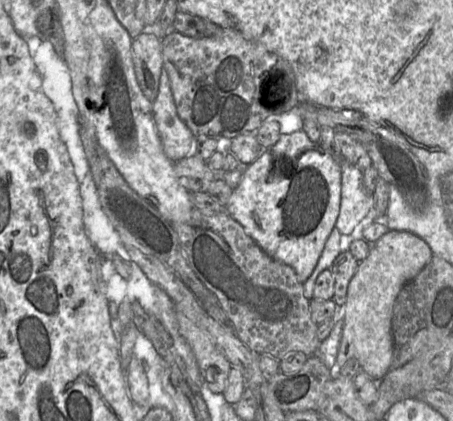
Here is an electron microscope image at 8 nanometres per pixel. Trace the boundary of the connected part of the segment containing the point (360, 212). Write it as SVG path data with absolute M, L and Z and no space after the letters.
M341 160L341 199L339 215L335 227L343 235L353 233L355 227L369 214L374 205L374 196L368 194L363 185L363 173L361 170L347 162Z

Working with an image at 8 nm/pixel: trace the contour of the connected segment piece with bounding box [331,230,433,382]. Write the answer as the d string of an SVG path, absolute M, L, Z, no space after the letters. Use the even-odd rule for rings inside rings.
M389 230L371 245L368 257L359 262L351 279L346 304L342 307L343 332L332 379L341 377L339 369L350 358L356 358L361 368L380 382L391 369L393 358L392 315L395 300L402 287L413 279L433 257L429 245L408 231Z

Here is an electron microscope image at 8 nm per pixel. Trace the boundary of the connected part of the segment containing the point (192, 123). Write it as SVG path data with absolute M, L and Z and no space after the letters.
M232 28L204 38L192 38L170 30L161 39L163 68L168 74L170 88L179 118L195 137L233 139L257 130L270 116L288 112L300 103L300 94L291 65L264 46L245 39Z

